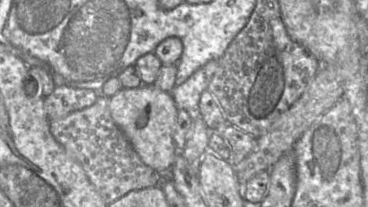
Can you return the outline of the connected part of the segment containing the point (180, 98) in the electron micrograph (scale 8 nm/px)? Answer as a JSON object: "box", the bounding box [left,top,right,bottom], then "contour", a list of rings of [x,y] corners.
{"box":[171,68,208,120],"contour":[[[203,68],[198,69],[189,79],[171,91],[171,95],[179,110],[186,110],[193,120],[199,116],[198,105],[202,92],[208,87]]]}

